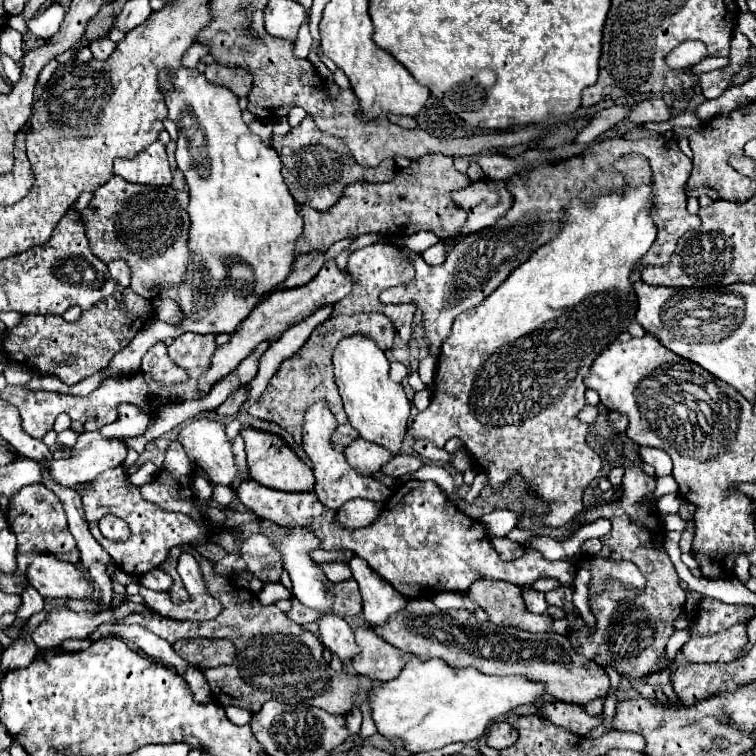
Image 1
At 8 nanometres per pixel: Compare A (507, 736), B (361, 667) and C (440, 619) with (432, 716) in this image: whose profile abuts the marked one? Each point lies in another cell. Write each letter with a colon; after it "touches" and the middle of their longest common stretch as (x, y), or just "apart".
A: touches (491, 723)
B: touches (400, 671)
C: touches (480, 671)

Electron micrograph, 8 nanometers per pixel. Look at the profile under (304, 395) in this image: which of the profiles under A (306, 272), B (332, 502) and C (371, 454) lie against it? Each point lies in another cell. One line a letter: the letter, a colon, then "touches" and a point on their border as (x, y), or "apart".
A: apart
B: touches (308, 408)
C: touches (351, 443)

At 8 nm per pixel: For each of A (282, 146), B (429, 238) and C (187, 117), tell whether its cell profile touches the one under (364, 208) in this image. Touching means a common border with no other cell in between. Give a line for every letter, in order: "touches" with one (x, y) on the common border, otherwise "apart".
A: touches (343, 192)
B: touches (421, 231)
C: touches (302, 230)

